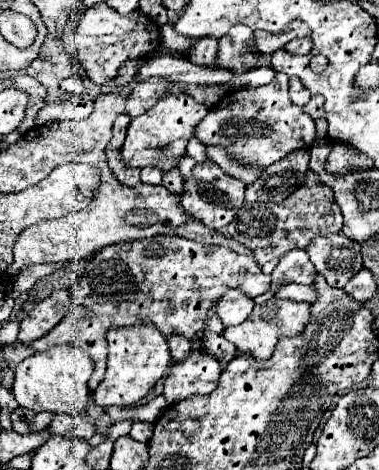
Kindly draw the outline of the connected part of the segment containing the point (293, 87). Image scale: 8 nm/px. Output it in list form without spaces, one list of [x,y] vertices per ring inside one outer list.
[[[297,77],[289,79],[289,97],[295,105],[305,105],[311,99],[311,93],[307,93],[307,89],[303,87],[303,83]]]

